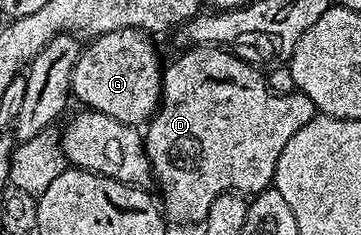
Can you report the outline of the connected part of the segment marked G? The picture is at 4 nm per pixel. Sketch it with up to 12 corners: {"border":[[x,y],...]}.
{"border":[[118,29],[80,52],[80,106],[142,126],[163,69],[144,30]]}

